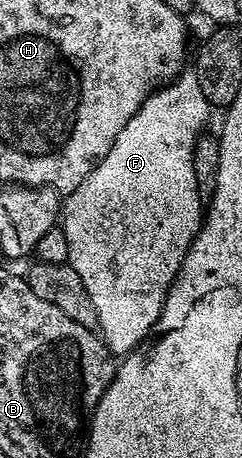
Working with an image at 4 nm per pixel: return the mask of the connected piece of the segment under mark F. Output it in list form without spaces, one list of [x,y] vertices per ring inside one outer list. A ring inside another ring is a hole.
[[[183,72],[173,83],[159,88],[147,97],[144,104],[136,111],[136,115],[132,115],[132,119],[128,119],[128,123],[120,131],[120,135],[116,135],[116,143],[112,143],[112,151],[108,151],[108,155],[104,155],[104,159],[87,175],[84,183],[80,183],[80,187],[73,189],[61,206],[60,225],[65,229],[68,239],[68,255],[70,256],[68,264],[74,268],[76,275],[80,275],[80,279],[88,291],[90,301],[94,305],[97,328],[102,328],[101,340],[111,354],[128,354],[144,338],[150,336],[151,329],[154,328],[154,324],[157,323],[158,317],[162,313],[162,304],[166,301],[166,293],[170,290],[170,284],[177,277],[182,261],[190,250],[194,237],[202,227],[204,203],[197,194],[196,175],[193,174],[193,147],[194,141],[197,140],[202,129],[200,127],[205,123],[209,113],[212,113],[212,106],[204,99],[193,72]]]

